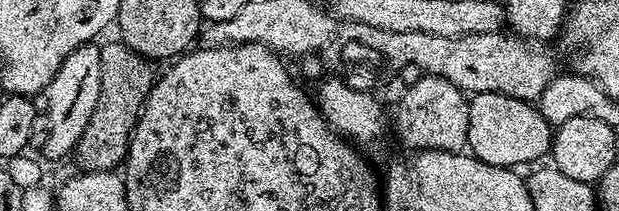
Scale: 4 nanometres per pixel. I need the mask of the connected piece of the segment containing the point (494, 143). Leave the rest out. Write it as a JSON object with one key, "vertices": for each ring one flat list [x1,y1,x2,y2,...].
{"vertices":[[475,93,469,102,468,149,484,163,519,167,551,152,552,126,540,115,537,104,503,93]]}

